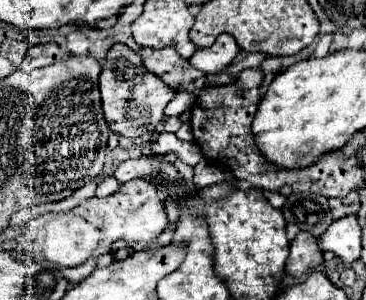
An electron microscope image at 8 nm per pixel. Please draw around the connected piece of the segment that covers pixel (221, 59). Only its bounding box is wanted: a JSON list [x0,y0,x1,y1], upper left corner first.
[189,34,239,74]

